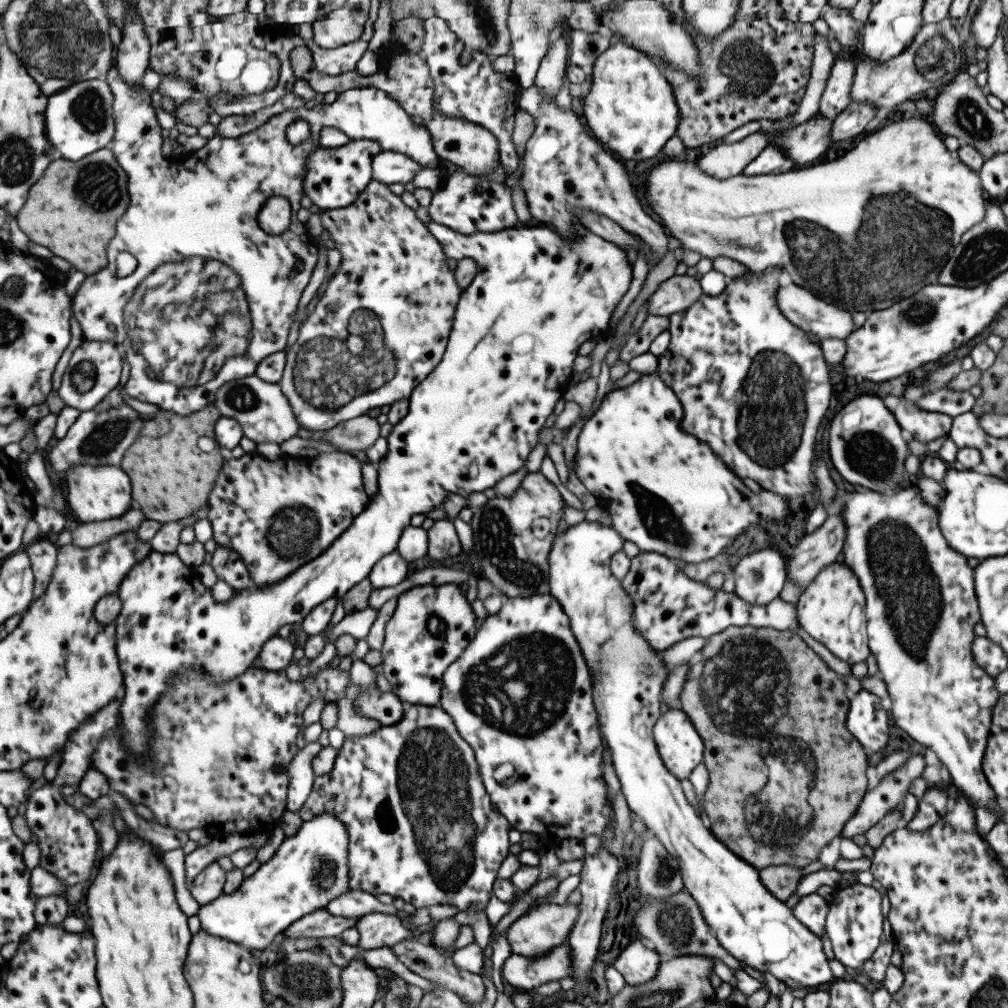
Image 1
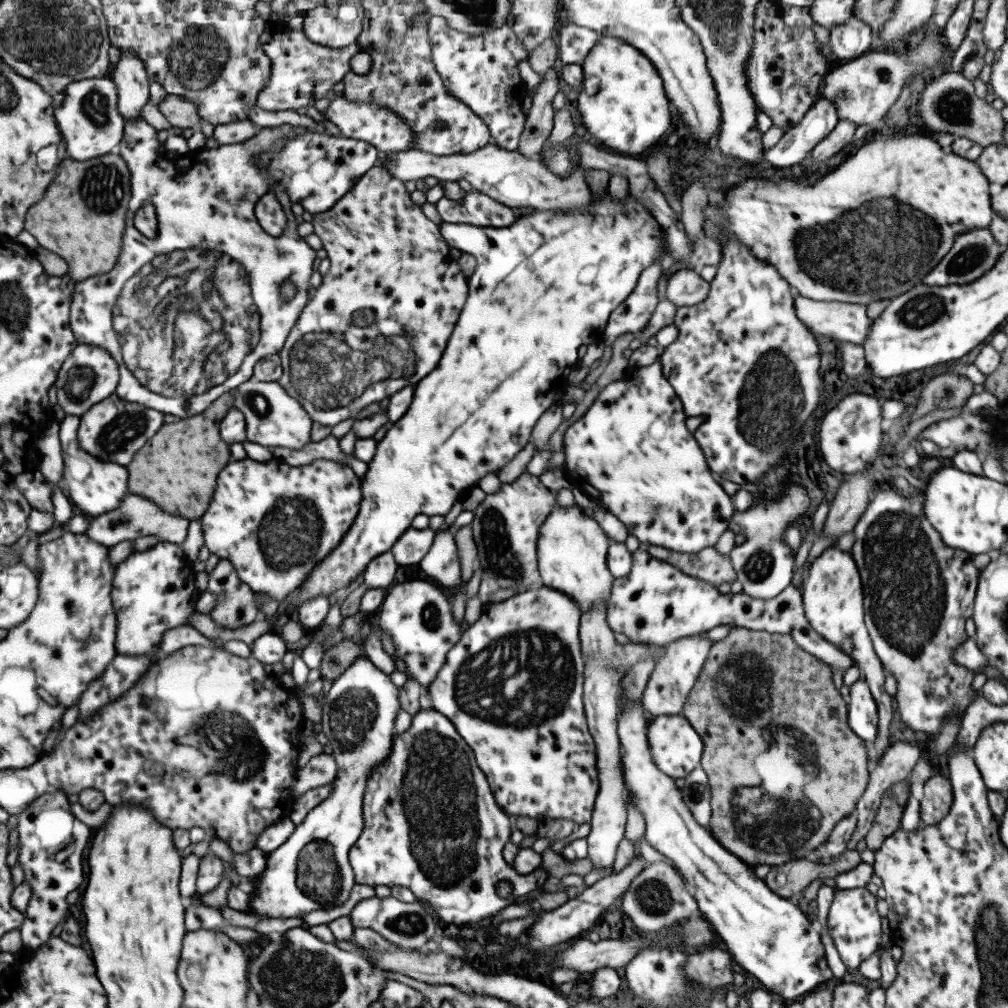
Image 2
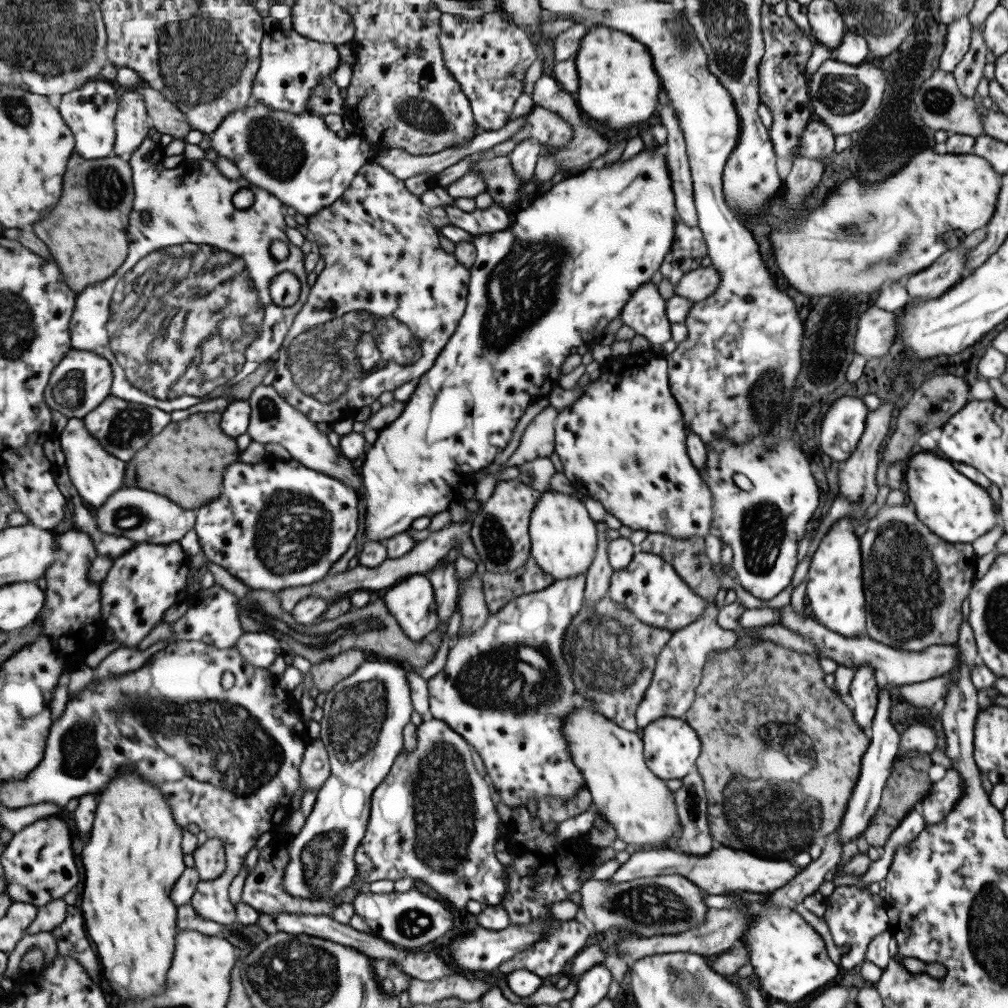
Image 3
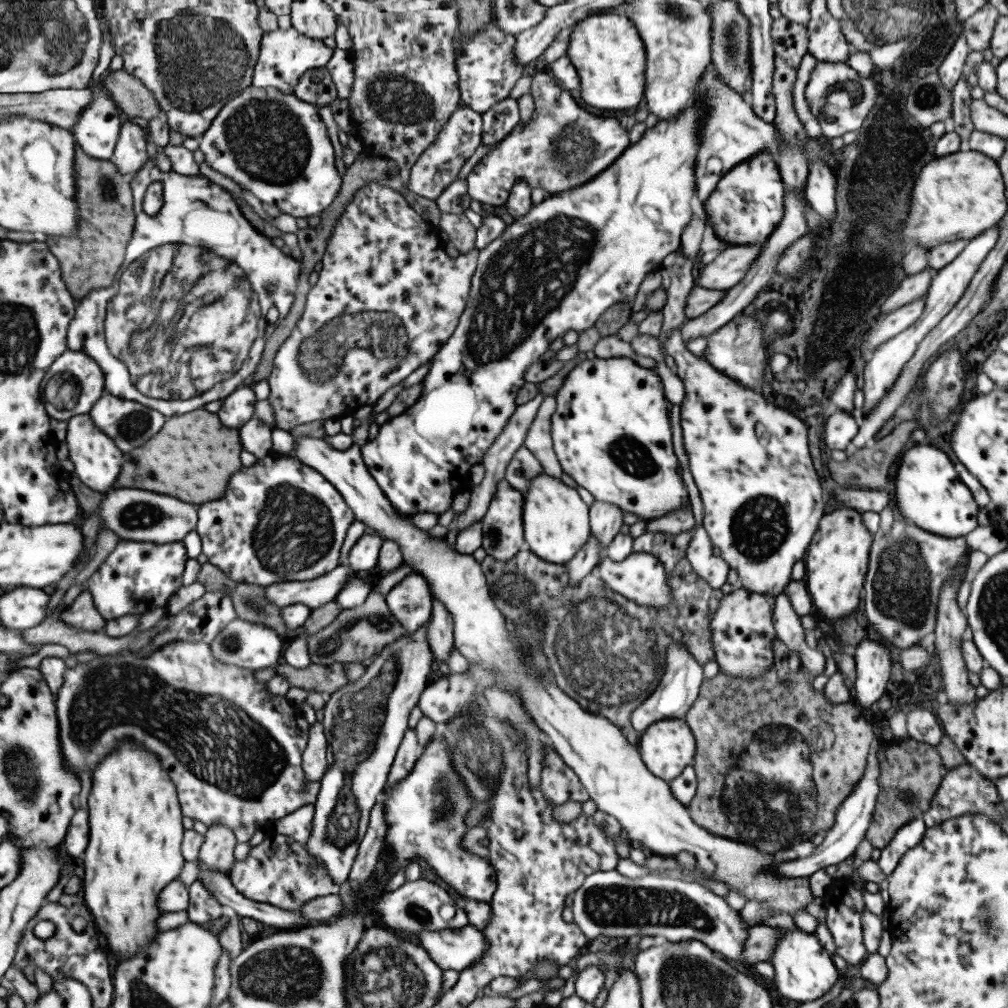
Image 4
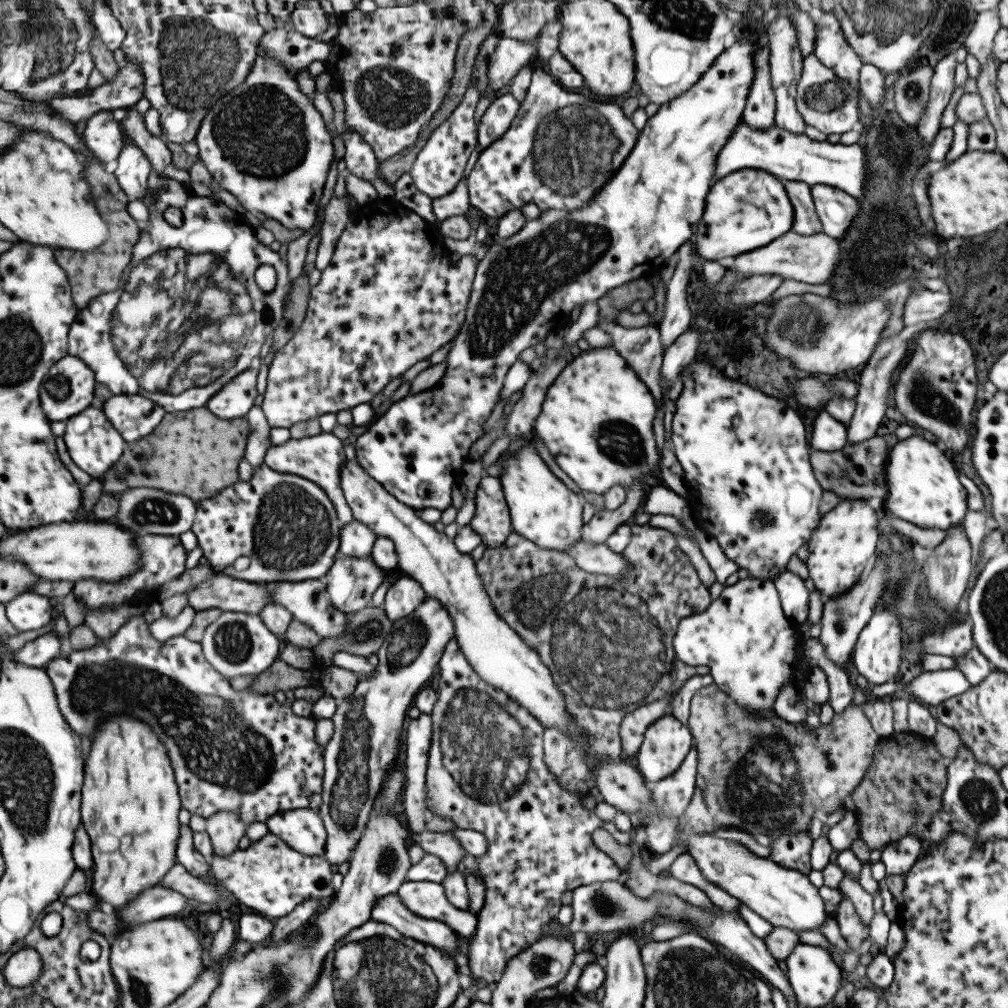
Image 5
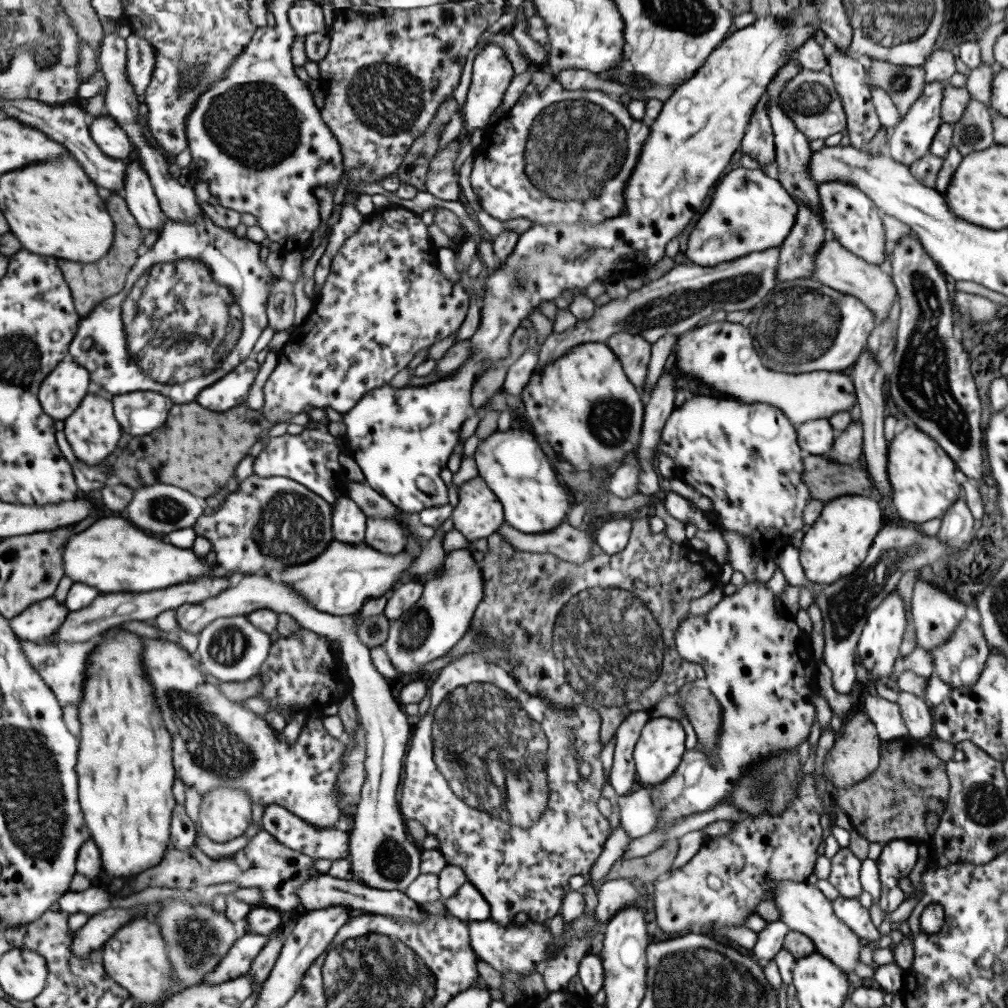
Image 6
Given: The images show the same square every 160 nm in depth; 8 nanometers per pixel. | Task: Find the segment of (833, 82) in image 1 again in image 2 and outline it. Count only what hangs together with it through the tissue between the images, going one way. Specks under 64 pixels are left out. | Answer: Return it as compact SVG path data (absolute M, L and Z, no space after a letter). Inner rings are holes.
M818 97L797 125L783 133L769 150L764 150L763 161L781 169L798 164L805 155L829 135L838 123L833 102Z

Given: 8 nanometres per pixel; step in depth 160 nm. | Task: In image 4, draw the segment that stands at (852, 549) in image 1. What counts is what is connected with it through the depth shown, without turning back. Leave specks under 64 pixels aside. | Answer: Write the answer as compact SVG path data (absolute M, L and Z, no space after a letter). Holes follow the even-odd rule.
M903 520L893 521L889 534L871 544L865 581L862 584L863 612L871 628L877 632L885 645L907 649L922 644L927 636L934 633L939 586L949 575L956 573L954 564L960 556L967 557L969 552L969 541L964 537L943 538Z

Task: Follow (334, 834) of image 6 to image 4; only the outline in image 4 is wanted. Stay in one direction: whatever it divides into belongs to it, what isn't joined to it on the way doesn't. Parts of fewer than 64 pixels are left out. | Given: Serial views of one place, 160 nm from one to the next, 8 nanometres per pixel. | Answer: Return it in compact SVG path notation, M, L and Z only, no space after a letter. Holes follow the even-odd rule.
M304 804L297 810L290 812L283 818L278 818L271 826L271 830L292 838L295 842L307 842L312 829L312 818L314 815L314 806Z

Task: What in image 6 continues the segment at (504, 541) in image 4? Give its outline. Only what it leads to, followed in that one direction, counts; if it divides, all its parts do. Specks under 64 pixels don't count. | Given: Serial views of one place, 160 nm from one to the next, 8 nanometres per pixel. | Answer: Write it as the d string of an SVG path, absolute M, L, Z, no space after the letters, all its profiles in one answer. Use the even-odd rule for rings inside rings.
M479 475L458 487L457 498L451 522L467 541L487 538L504 521L501 503Z

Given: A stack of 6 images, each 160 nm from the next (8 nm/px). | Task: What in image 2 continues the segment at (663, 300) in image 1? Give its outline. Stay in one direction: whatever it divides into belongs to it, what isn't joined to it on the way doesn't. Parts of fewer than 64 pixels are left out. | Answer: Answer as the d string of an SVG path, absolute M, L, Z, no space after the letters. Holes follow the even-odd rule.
M683 269L668 276L664 296L677 307L693 306L707 296L708 288L708 282L695 271Z

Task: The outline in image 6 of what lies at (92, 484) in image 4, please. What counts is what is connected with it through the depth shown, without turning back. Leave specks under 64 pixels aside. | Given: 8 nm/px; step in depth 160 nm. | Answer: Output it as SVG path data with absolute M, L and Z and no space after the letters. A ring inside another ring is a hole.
M88 392L79 409L63 422L65 424L63 431L69 439L75 454L91 466L97 466L109 454L113 454L113 450L119 444L121 433L124 432L122 424L114 413L112 399L105 398L97 392Z

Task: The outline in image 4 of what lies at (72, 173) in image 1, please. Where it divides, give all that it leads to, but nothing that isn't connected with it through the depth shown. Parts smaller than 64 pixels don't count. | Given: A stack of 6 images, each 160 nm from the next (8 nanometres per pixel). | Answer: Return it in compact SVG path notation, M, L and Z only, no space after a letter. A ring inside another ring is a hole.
M77 146L76 152L75 171L76 178L79 178L77 204L81 210L80 224L83 224L83 230L80 230L78 236L59 238L51 235L44 239L60 261L66 285L74 297L81 300L97 288L107 289L115 284L134 237L136 212L131 177L121 174L111 160L91 158L81 146ZM91 226L95 230L91 230Z

